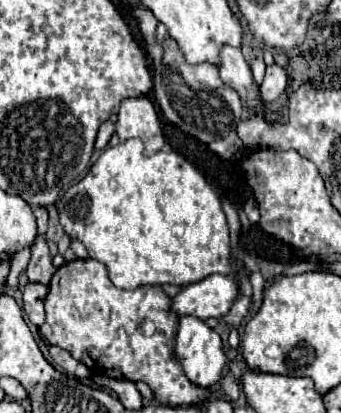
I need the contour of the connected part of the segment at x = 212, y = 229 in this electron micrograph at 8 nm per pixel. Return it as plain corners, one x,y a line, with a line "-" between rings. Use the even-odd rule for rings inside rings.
139,138
105,148
89,174
63,194
61,204
59,220
65,232
79,238
89,256
109,268
109,278
117,288
133,290
147,284
189,286
215,272
223,276
231,274
229,226
219,196
195,166
174,150
161,150
145,158

